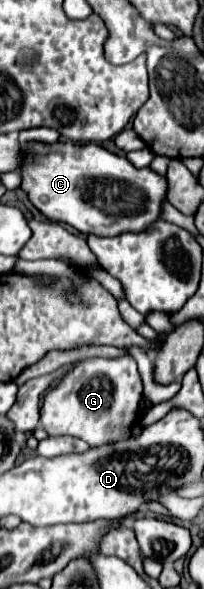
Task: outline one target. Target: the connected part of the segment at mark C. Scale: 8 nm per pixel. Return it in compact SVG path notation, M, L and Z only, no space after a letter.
M57 141L51 145L45 143L25 143L25 157L21 161L21 189L27 193L33 207L37 207L47 219L57 223L67 223L77 231L101 237L115 237L125 231L137 233L139 229L147 229L147 225L155 223L161 213L161 201L167 193L165 177L153 173L151 169L137 169L125 157L109 153L97 143L73 143L73 141Z

